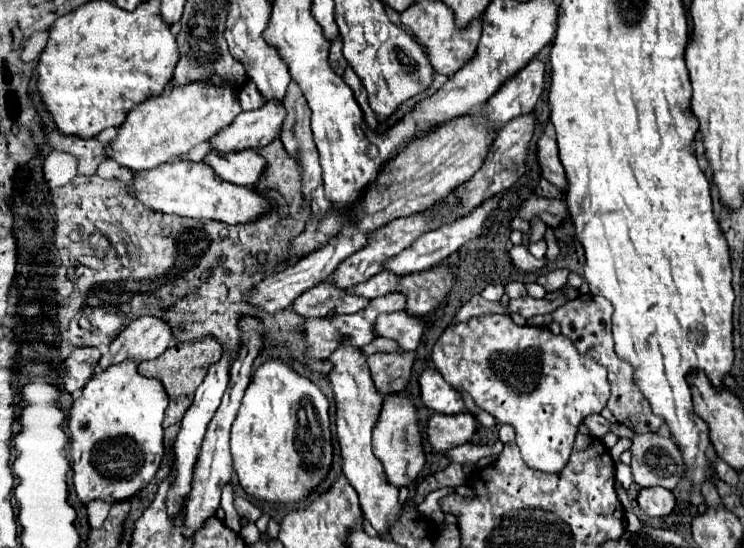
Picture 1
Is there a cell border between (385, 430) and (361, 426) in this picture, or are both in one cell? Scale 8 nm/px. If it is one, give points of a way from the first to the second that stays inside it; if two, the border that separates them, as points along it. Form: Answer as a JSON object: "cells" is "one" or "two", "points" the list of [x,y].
{"cells":"two","points":[[383,396],[382,410],[373,430],[373,452],[383,465],[385,478],[388,480],[388,483],[399,490]]}

